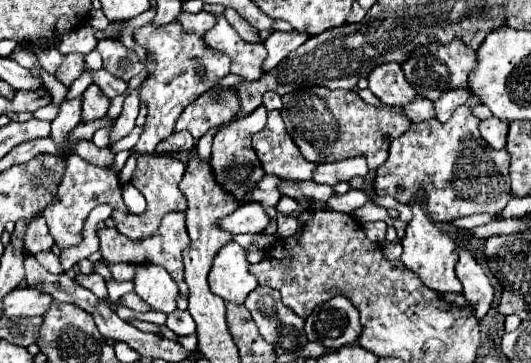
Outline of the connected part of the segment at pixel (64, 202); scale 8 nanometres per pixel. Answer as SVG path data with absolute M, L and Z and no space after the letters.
M67 156L65 164L67 164L67 168L65 168L65 174L61 178L55 202L43 210L43 218L47 220L49 232L61 250L67 250L71 246L81 244L85 218L97 204L111 204L113 210L127 212L127 206L123 204L123 198L121 198L121 184L115 178L113 170L93 166L79 156Z

